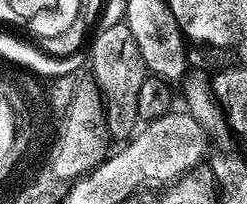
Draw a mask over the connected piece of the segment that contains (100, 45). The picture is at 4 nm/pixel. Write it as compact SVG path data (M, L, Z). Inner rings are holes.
M122 21L105 30L97 29L90 42L90 74L96 79L100 95L104 98L104 115L108 125L109 139L124 138L128 140L137 133L140 117L138 116L138 91L146 76L142 52L130 32L128 23ZM96 34L96 39L95 38Z

